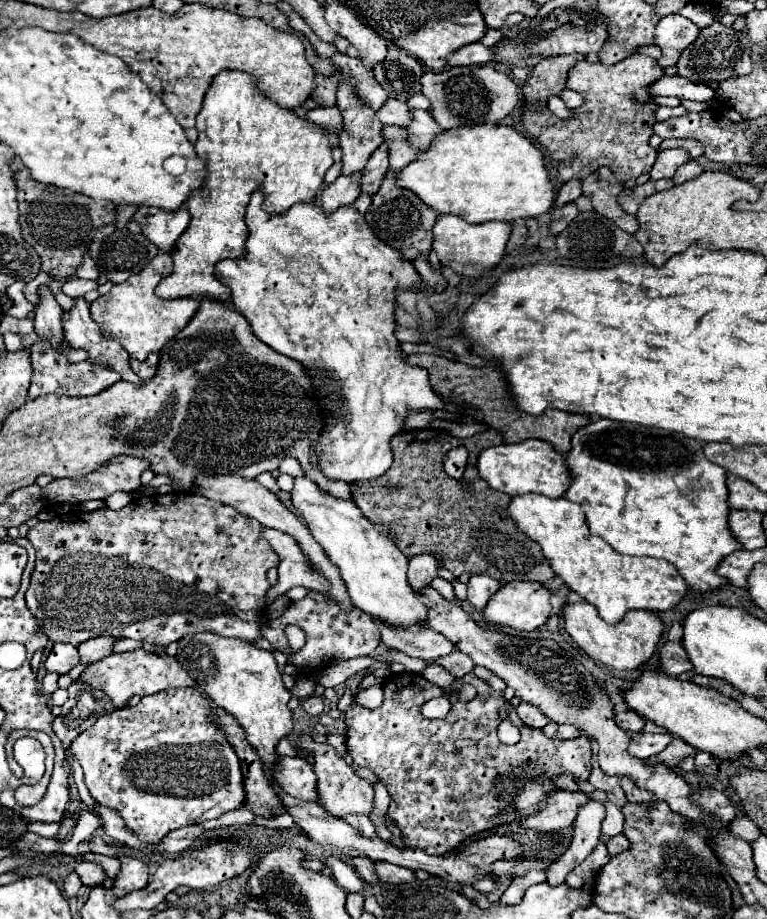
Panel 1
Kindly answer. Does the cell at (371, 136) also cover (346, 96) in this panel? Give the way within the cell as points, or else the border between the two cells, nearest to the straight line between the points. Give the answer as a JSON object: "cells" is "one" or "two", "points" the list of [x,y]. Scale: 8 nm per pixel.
{"cells":"one","points":[[360,117]]}

